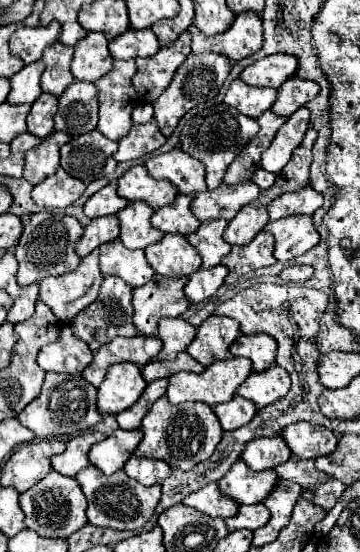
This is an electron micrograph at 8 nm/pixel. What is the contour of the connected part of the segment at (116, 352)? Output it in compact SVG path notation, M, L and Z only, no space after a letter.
M137 335L137 337L131 337L131 339L115 337L115 341L109 341L109 345L103 345L103 349L99 349L93 355L93 361L85 369L83 377L89 383L93 383L95 387L99 387L111 365L129 361L129 363L143 367L151 359L155 359L155 355L159 351L161 351L161 339L157 335L149 335L149 337Z

